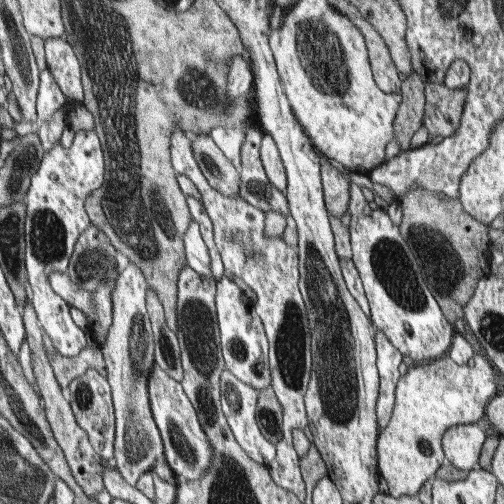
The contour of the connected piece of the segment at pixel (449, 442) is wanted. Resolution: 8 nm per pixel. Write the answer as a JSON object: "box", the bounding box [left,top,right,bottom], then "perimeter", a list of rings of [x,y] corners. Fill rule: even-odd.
{"box":[442,423,489,470],"perimeter":[[[466,423],[450,427],[442,435],[445,460],[459,470],[478,468],[478,459],[489,429],[484,423]]]}

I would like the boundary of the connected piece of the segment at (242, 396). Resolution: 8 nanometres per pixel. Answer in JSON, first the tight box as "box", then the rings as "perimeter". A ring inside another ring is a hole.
{"box":[221,370,276,466],"perimeter":[[[228,370],[222,374],[221,380],[222,410],[226,410],[226,418],[230,418],[230,427],[234,426],[237,442],[250,459],[267,466],[274,461],[276,446],[260,434],[254,420],[257,390],[237,380]]]}

